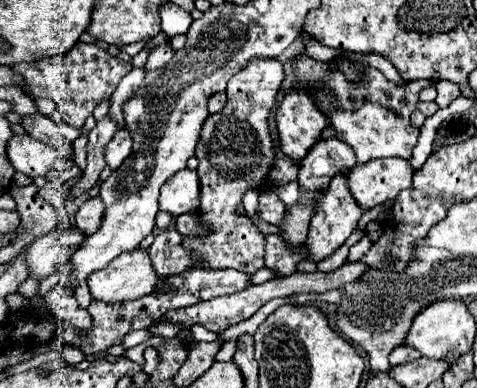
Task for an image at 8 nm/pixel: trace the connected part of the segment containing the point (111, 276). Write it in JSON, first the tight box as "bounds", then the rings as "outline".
{"bounds":[87,248,157,302],"outline":[[[137,248],[133,252],[125,252],[121,256],[117,256],[113,262],[109,262],[105,268],[95,270],[93,274],[89,274],[87,282],[91,288],[91,296],[95,300],[103,300],[103,302],[121,302],[121,300],[135,300],[141,296],[147,296],[153,292],[153,288],[157,286],[157,272],[151,264],[151,258],[145,250]]]}

